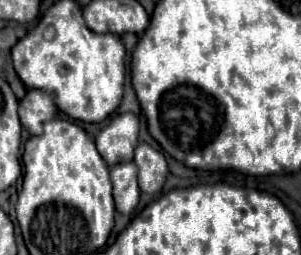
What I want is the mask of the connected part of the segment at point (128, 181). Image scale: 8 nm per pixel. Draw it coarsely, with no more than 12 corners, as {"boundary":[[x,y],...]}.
{"boundary":[[134,162],[110,168],[116,210],[130,214],[140,198]]}

